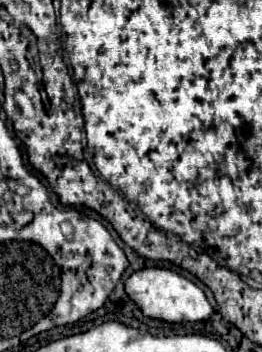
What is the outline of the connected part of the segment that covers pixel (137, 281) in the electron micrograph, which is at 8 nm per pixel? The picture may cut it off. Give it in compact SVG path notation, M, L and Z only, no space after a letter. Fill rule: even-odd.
M144 267L140 271L134 271L124 281L124 289L126 289L128 297L142 309L142 313L152 319L164 319L170 323L184 323L184 321L204 321L212 315L212 307L204 295L204 291L196 283L178 275L172 269Z

